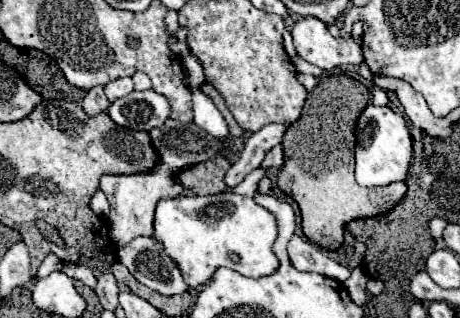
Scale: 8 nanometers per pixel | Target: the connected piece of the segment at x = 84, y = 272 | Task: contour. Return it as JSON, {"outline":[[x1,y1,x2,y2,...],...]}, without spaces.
{"outline":[[67,262,67,264,63,264,63,272,65,272,67,276,71,276,71,278,83,282,83,284,89,286,89,288,93,288,93,286,97,284,97,278,95,278,95,272,93,272,91,266,85,266,85,264,71,264,71,262]]}

